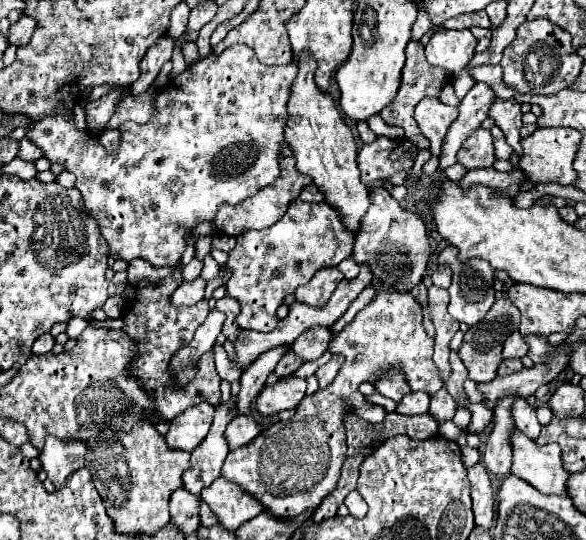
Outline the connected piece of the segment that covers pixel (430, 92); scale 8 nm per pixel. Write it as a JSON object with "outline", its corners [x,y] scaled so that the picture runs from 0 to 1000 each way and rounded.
{"outline":[[[698,76],[695,91],[691,91],[691,102],[695,102],[695,113],[691,113],[691,124],[688,124],[688,143],[684,143],[684,161],[677,169],[677,180],[664,191],[664,198],[650,202],[650,217],[657,228],[664,231],[681,231],[691,239],[691,257],[698,257],[712,276],[732,276],[732,261],[718,250],[715,235],[712,235],[712,224],[705,220],[705,202],[708,194],[722,183],[722,180],[746,180],[753,161],[770,146],[759,128],[749,128],[749,124],[735,124],[725,109],[725,94],[715,80],[708,76]]]}

